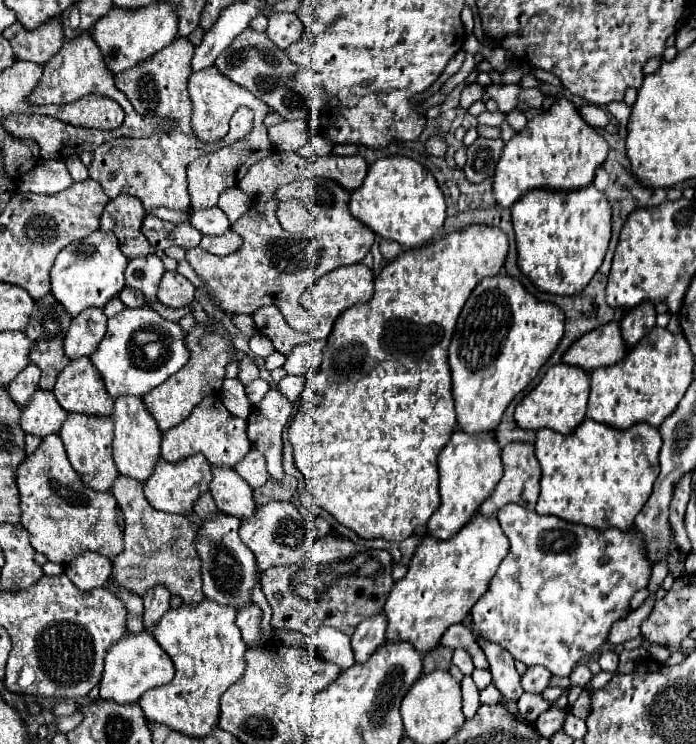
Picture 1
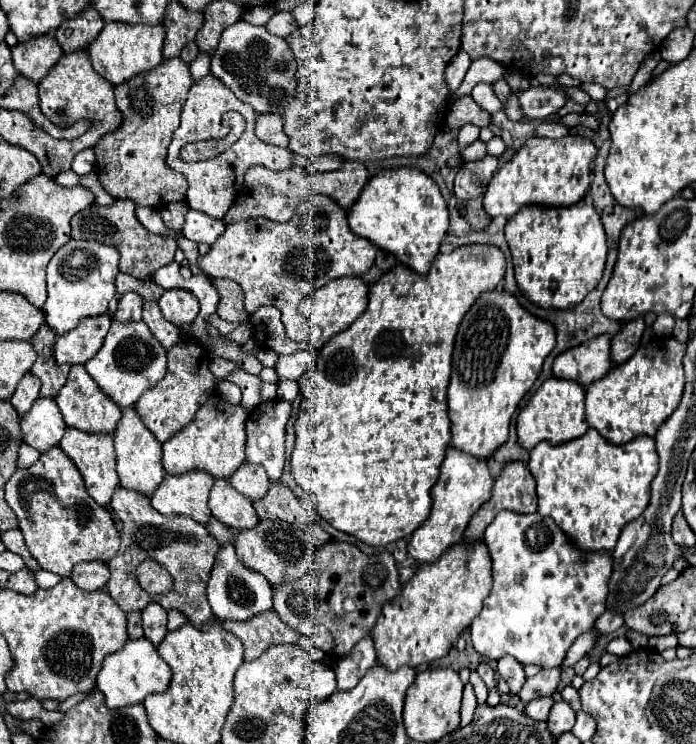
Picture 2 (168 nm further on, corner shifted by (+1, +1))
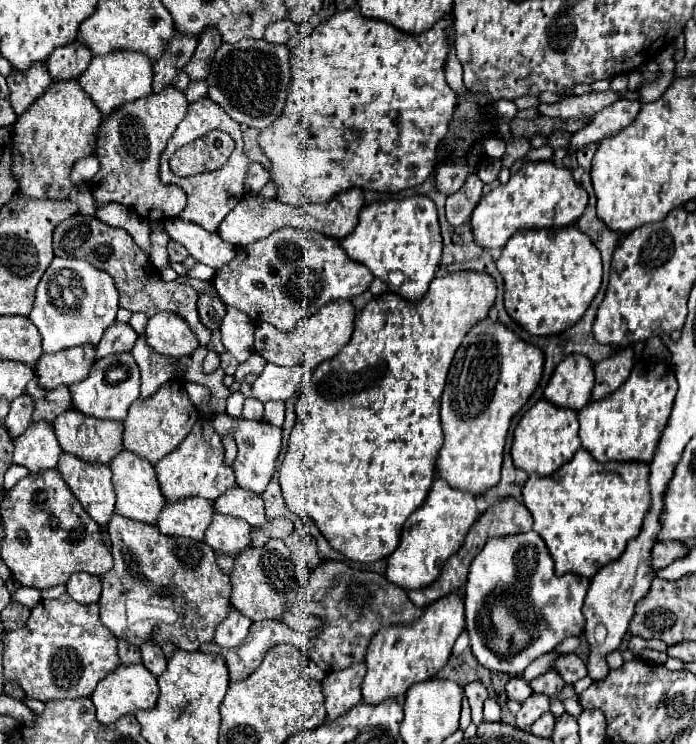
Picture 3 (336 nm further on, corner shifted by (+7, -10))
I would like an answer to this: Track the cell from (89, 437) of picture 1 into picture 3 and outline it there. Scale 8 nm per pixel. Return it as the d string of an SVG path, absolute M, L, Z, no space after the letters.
M68 452L60 454L58 472L82 504L82 508L102 526L108 524L114 514L114 490L112 490L112 472L106 464L86 462Z

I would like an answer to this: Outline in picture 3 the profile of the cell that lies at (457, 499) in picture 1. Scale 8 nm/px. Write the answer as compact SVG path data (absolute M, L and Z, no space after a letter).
M438 476L422 508L414 512L410 520L406 520L398 550L392 552L392 556L388 558L386 578L404 590L424 588L432 584L438 578L446 560L462 546L476 518L478 518L478 508L474 494L460 492L458 488L450 488L450 484L446 484L446 480Z

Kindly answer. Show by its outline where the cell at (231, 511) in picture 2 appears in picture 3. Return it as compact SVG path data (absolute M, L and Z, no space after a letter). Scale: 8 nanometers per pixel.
M214 512L212 524L204 534L204 542L216 552L236 556L246 546L250 546L250 532L252 532L252 526L246 524L242 518Z

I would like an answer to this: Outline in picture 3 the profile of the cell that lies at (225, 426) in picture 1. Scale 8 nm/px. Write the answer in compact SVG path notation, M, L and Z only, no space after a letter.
M210 416L198 418L194 428L190 430L190 436L186 436L186 440L174 452L170 452L170 456L164 456L158 464L154 464L154 468L160 482L160 490L164 498L170 502L176 502L188 496L202 496L214 502L228 488L236 484L234 470L230 464L226 464L226 458L224 458L222 436L214 430Z

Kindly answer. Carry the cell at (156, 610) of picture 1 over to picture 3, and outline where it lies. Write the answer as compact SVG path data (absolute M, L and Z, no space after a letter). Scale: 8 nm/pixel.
M144 642L142 646L140 646L140 650L142 650L142 664L152 672L152 674L156 674L156 676L160 676L162 672L164 672L164 668L166 668L166 656L164 656L164 652L162 652L162 648L158 646L158 644L154 644L154 642Z

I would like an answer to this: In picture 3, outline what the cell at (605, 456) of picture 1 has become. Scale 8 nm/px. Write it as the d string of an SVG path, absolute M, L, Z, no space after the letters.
M580 448L568 464L558 468L550 476L530 474L524 488L522 500L524 506L534 516L534 530L546 542L554 564L556 574L562 576L566 572L580 574L592 578L602 566L622 556L628 540L638 536L644 514L650 508L650 488L648 488L648 464L646 462L598 462L590 452Z

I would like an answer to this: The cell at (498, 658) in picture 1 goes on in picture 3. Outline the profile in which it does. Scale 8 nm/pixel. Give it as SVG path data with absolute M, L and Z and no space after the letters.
M512 676L506 684L506 696L516 700L516 702L522 702L526 700L528 696L532 694L532 688L528 686L528 682L522 678L522 676Z

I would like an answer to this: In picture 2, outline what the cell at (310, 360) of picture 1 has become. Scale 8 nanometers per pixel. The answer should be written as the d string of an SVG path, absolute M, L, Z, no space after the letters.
M296 351L292 355L280 355L276 363L278 381L298 381L304 371L308 371L316 363L314 351Z

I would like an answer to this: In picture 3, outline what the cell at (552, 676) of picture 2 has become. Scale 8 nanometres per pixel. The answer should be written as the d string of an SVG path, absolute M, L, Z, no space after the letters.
M532 694L530 698L526 698L516 714L516 726L518 728L530 728L530 724L534 720L538 720L542 714L546 714L550 710L550 696L546 694Z

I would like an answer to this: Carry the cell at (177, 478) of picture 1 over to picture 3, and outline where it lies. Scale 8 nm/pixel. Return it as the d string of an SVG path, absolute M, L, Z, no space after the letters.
M190 496L178 502L166 502L158 516L158 528L162 534L202 540L208 524L212 522L212 514L212 502L200 496Z

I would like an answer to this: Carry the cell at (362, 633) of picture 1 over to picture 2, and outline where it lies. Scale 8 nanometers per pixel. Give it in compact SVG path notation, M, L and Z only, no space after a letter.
M366 635L346 657L340 657L334 663L336 679L338 679L338 691L348 691L358 685L358 681L364 677L364 673L376 665L376 651L374 641L370 635Z

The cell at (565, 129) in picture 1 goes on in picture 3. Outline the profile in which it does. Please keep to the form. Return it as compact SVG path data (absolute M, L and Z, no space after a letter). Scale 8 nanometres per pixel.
M526 162L506 184L490 190L474 208L470 226L476 242L482 248L502 248L508 238L526 228L562 228L576 224L588 204L586 190L574 182L572 170L554 162Z

